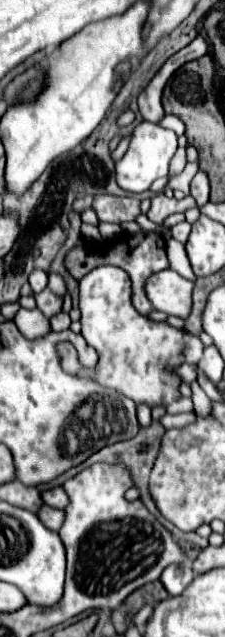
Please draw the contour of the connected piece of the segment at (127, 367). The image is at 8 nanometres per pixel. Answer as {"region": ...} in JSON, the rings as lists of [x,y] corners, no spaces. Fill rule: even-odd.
{"region":[[[101,265],[89,271],[79,281],[79,311],[81,335],[99,355],[93,369],[79,371],[81,377],[115,389],[117,393],[133,399],[137,405],[145,403],[149,407],[165,407],[181,397],[181,377],[175,369],[185,361],[183,349],[187,331],[139,315],[131,303],[131,279],[123,269]]]}

